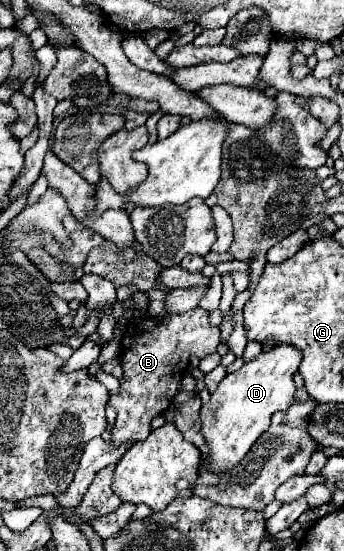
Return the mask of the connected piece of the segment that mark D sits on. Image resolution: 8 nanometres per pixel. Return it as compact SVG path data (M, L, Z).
M275 344L273 350L261 352L253 360L245 362L237 372L227 374L221 380L219 388L211 394L211 400L207 404L203 404L203 408L201 408L201 422L203 422L201 432L209 444L209 450L211 450L211 454L207 458L211 472L223 474L229 468L233 468L235 464L239 464L245 458L245 454L249 452L249 448L255 444L255 440L269 428L271 416L281 408L287 410L295 402L295 390L297 388L293 382L293 374L297 372L301 360L303 360L303 356L297 348L293 348L289 344Z

